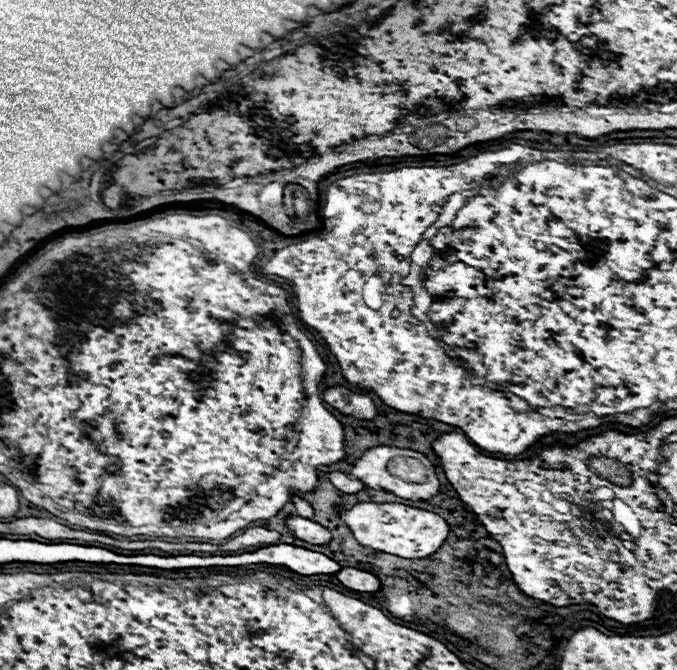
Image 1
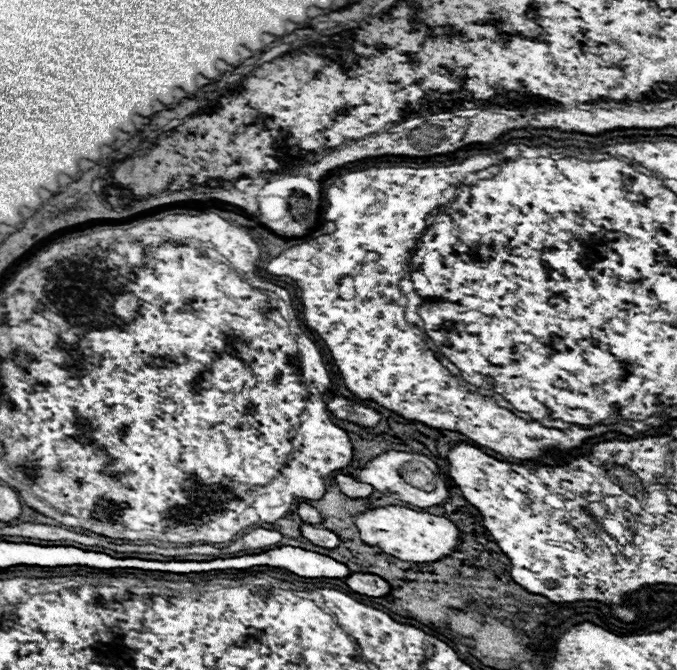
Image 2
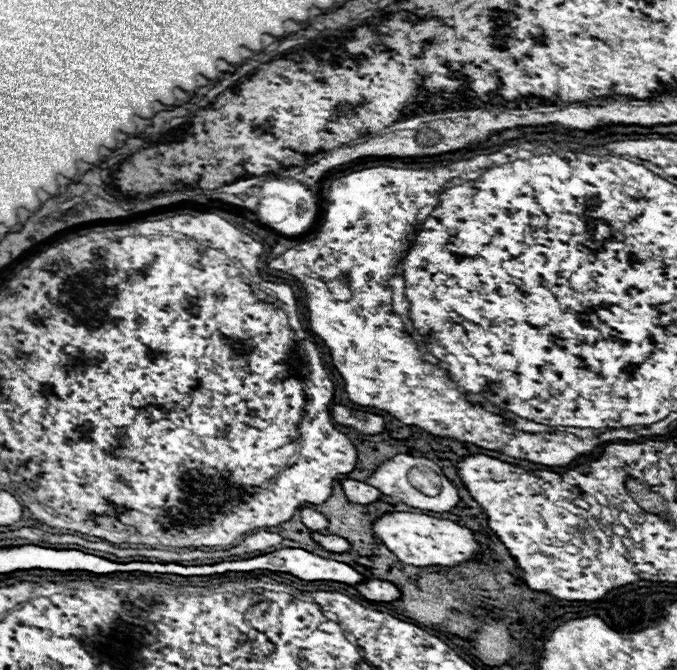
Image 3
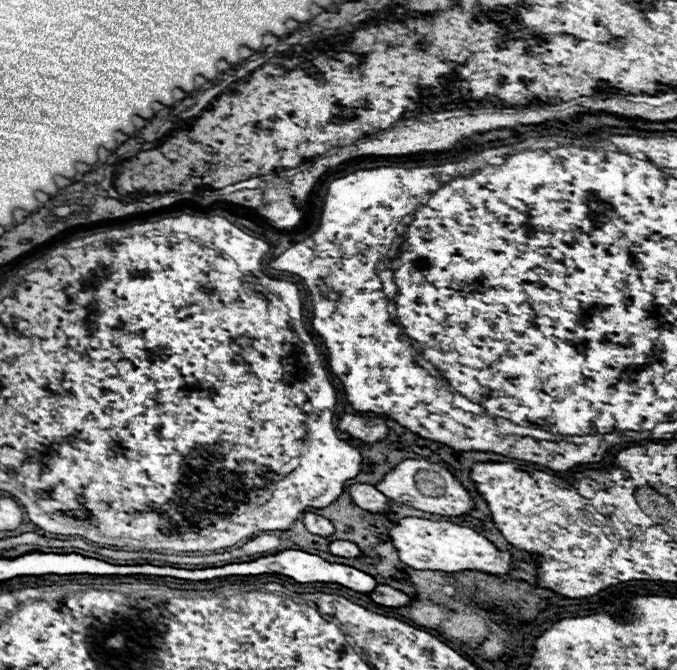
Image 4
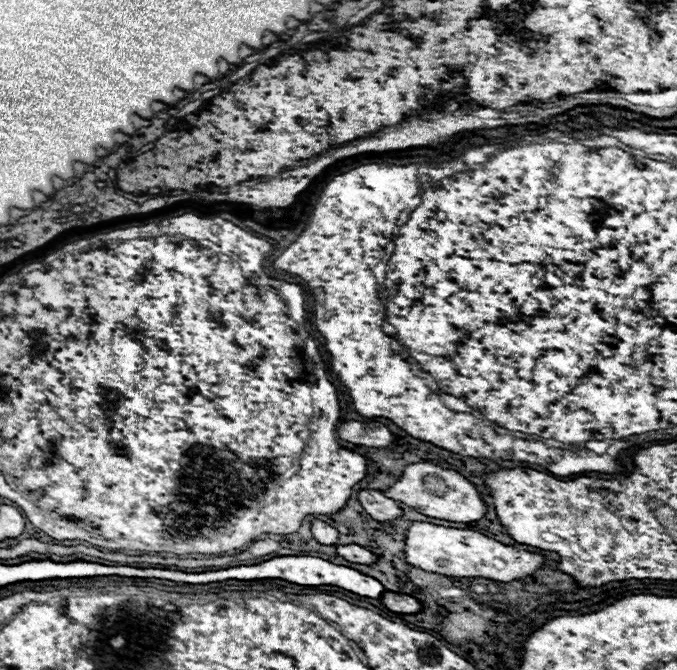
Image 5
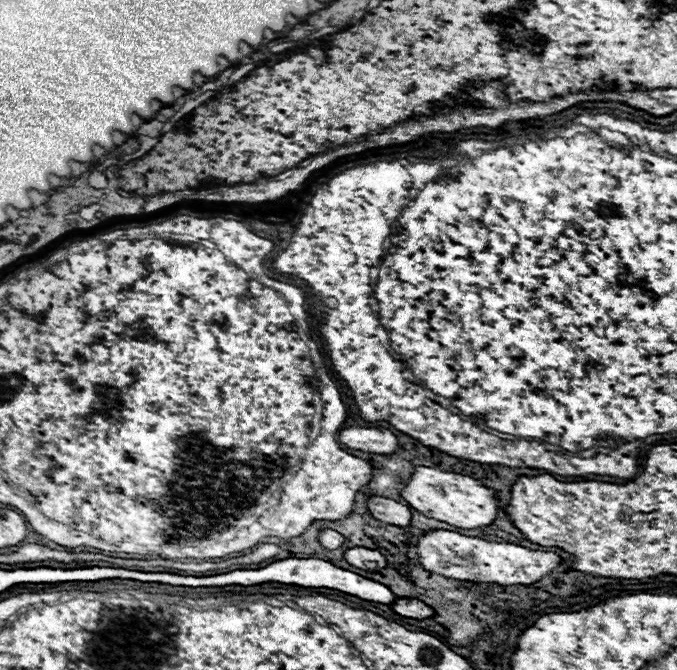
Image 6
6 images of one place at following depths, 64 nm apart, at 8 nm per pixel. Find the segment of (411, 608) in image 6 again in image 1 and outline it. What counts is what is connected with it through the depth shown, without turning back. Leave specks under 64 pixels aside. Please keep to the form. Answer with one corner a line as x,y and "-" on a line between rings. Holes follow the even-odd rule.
350,566
340,568
340,572
336,572
336,578
338,578
346,588
356,590
356,592
376,592
378,586
380,586
378,578
374,578
374,576
368,574
368,572
350,568

